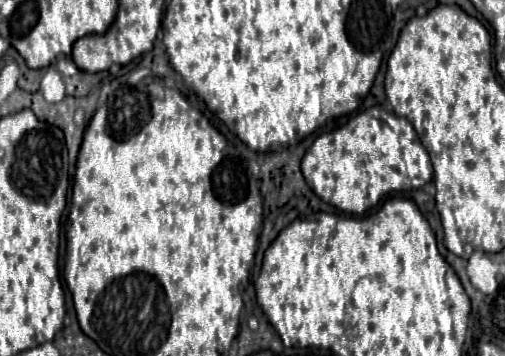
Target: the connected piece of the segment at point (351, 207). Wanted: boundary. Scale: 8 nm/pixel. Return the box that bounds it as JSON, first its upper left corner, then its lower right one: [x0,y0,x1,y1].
[302,106,434,216]

